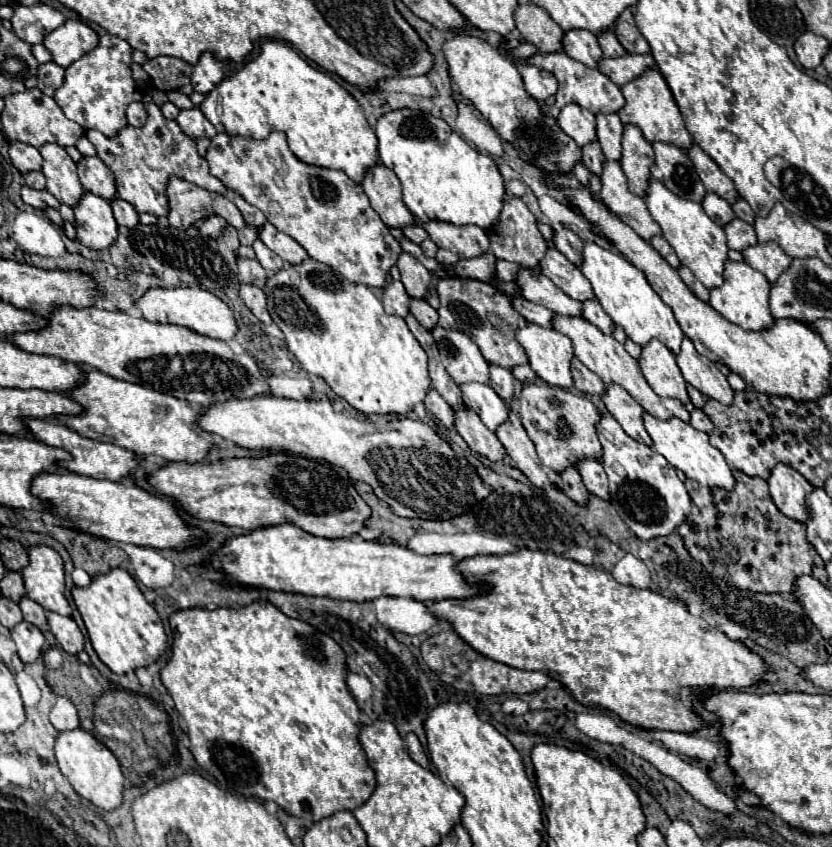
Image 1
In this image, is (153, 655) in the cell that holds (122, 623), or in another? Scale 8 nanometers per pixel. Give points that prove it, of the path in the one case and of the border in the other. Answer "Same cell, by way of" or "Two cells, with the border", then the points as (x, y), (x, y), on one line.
Same cell, by way of (139, 626), (153, 644)

